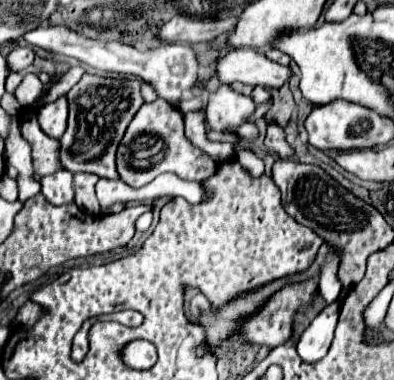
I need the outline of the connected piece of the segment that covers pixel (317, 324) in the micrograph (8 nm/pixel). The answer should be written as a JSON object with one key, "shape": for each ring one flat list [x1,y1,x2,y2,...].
{"shape":[[339,299,332,305,324,307,316,315,316,319,306,327,306,331,300,335,296,349,298,349,298,355,306,363,314,363,328,353,332,335,334,335,334,327,338,321,338,313,340,313]]}

